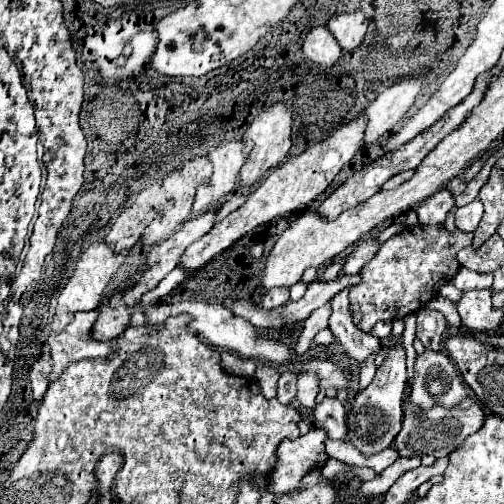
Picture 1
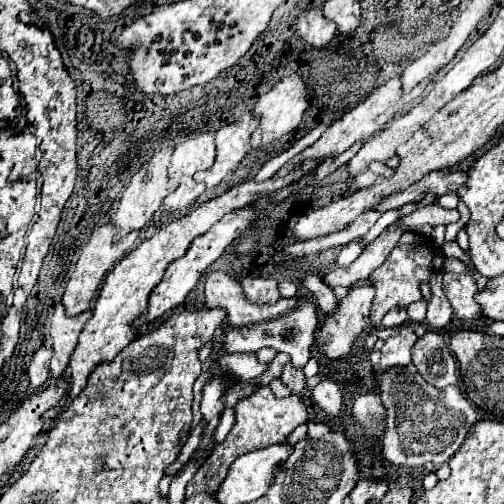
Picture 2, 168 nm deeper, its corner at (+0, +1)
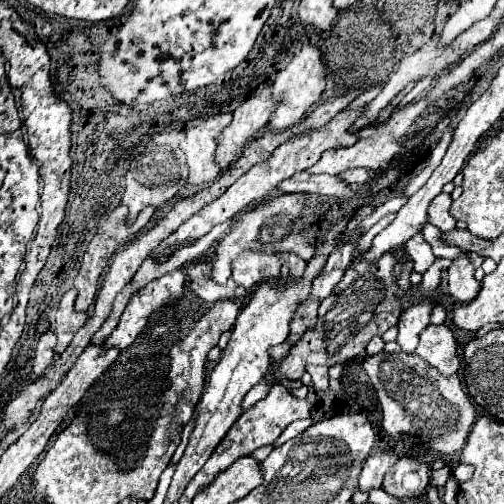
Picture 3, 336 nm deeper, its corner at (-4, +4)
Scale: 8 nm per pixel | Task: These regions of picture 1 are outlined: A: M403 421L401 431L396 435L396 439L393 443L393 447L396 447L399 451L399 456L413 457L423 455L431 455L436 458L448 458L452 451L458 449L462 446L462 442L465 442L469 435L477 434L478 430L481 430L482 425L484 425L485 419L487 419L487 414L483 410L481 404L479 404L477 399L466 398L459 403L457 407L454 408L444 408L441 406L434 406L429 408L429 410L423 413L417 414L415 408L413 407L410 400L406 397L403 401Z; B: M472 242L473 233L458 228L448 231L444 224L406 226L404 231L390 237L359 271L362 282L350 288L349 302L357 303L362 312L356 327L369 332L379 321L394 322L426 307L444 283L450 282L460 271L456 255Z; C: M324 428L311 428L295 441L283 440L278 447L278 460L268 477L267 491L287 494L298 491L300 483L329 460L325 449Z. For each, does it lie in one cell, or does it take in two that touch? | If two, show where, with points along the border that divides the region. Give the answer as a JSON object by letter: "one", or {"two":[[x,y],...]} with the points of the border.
{"A":"one","B":"one","C":"one"}

